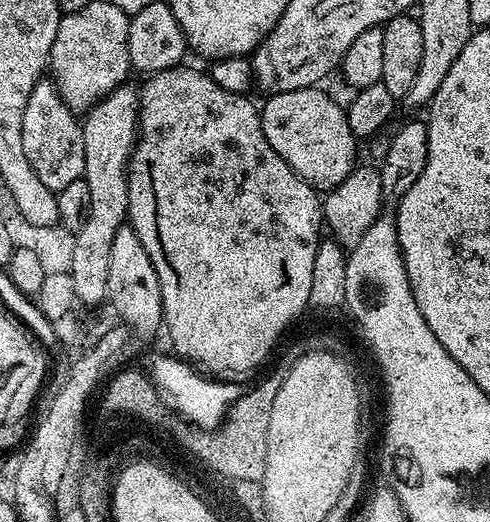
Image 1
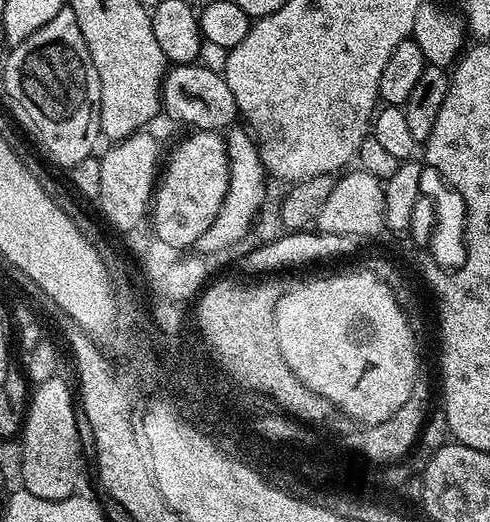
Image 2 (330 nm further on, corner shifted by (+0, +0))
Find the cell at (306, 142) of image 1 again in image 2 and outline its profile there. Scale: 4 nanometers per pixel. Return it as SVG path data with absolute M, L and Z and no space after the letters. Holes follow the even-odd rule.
M201 62L171 65L165 71L164 83L160 86L160 99L165 117L168 115L180 124L189 124L189 129L198 132L228 130L238 120L234 94L223 75Z

